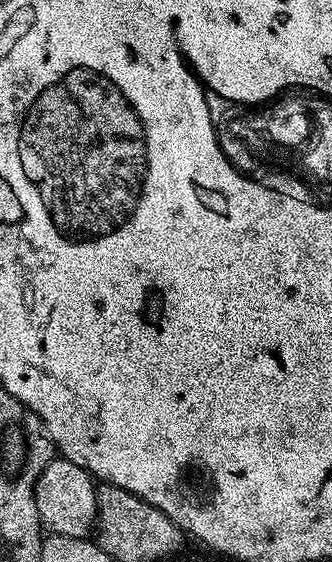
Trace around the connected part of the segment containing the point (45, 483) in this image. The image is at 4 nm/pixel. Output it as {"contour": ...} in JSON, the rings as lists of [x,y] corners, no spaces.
{"contour":[[[54,458],[35,486],[35,506],[42,525],[54,536],[88,537],[97,522],[97,489],[94,477],[86,468],[64,458]]]}

